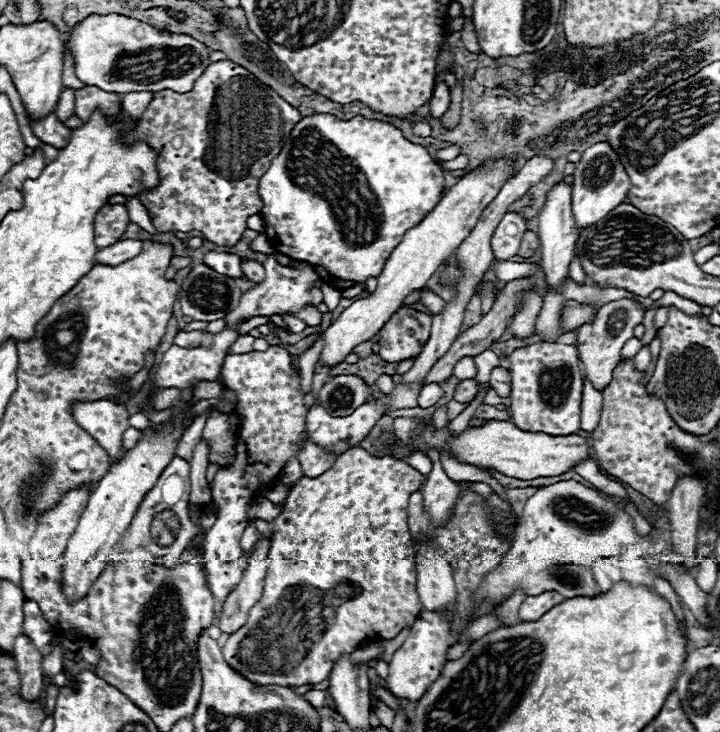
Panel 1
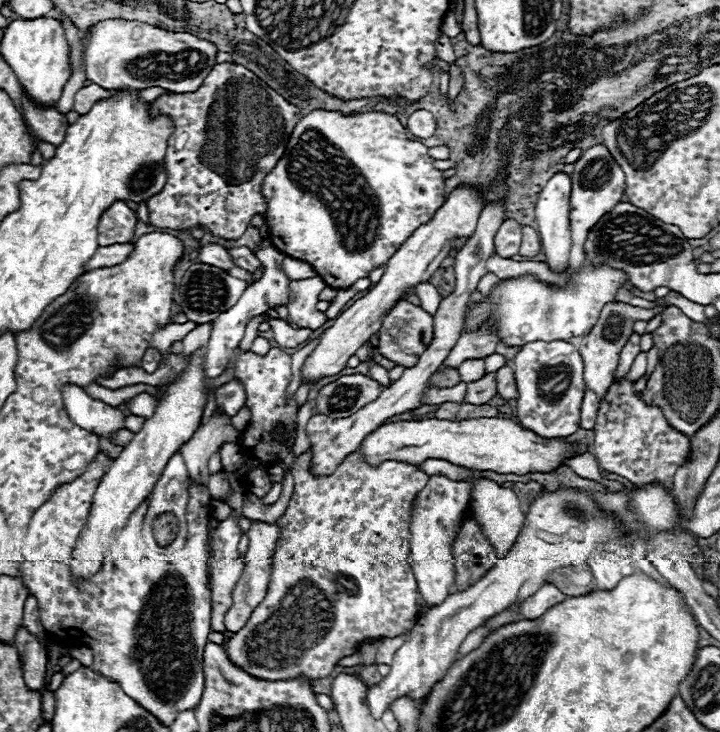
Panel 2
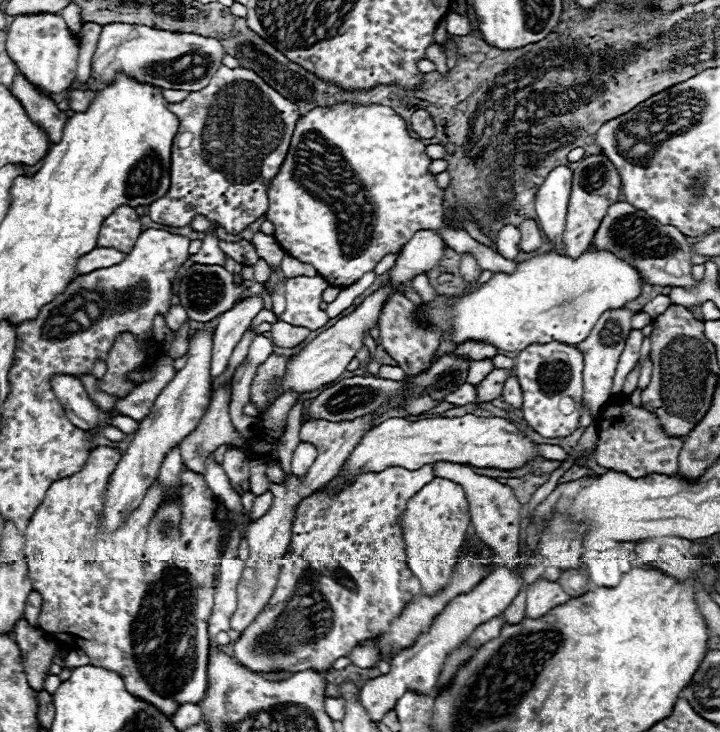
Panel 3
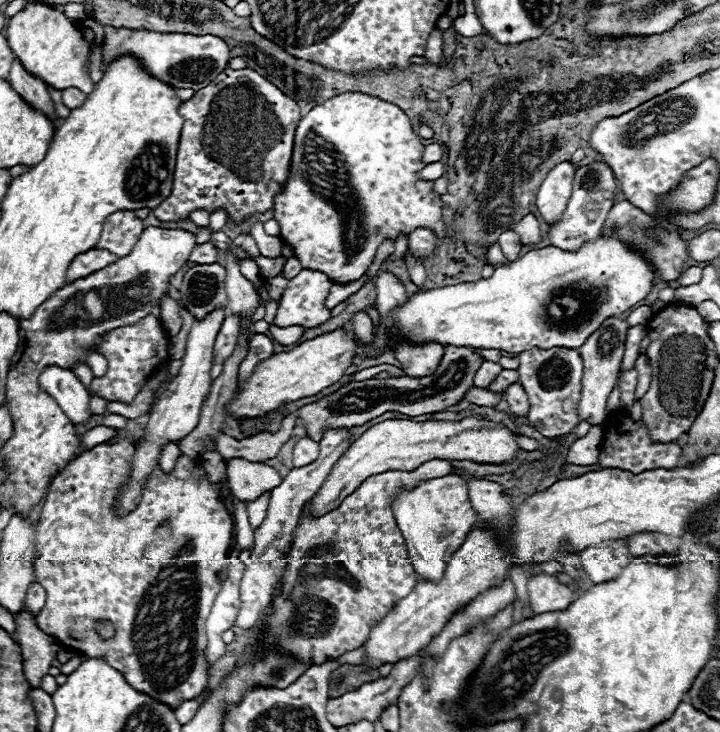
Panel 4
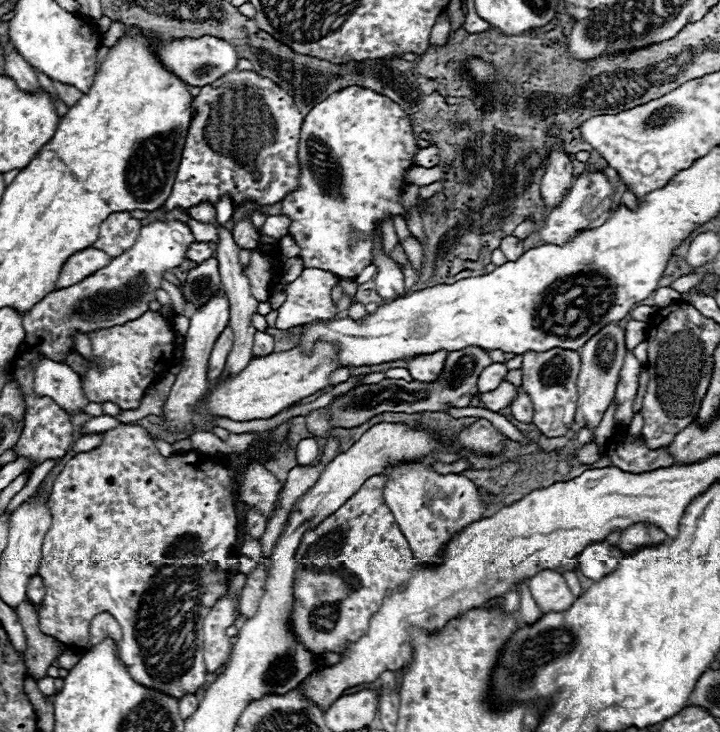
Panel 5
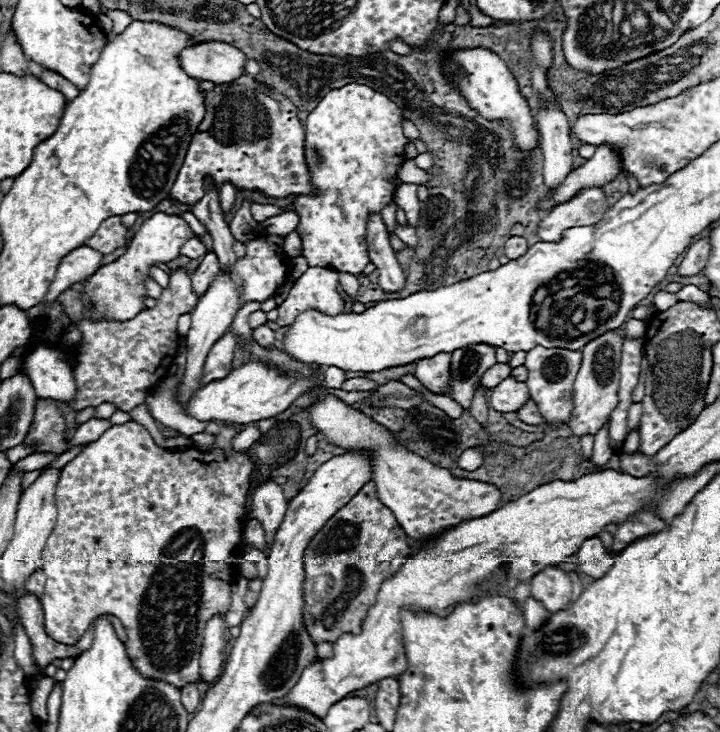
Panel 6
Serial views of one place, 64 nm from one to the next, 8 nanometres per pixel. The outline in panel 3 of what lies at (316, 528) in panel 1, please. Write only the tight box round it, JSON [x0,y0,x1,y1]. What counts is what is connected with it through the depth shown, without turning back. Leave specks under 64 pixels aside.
[234,442,434,672]

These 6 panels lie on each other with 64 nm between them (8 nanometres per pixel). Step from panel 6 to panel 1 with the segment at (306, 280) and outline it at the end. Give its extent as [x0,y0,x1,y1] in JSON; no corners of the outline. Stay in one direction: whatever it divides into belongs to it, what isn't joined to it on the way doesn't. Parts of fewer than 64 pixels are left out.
[296,306,322,326]

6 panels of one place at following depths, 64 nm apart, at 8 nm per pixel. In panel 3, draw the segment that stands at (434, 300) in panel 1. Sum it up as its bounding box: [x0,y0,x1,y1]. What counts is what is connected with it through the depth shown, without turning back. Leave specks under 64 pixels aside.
[410,274,438,304]

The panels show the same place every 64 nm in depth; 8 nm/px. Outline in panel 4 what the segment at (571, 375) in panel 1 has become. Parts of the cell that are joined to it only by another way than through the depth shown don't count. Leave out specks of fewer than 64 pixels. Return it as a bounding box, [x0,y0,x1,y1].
[518,348,582,438]

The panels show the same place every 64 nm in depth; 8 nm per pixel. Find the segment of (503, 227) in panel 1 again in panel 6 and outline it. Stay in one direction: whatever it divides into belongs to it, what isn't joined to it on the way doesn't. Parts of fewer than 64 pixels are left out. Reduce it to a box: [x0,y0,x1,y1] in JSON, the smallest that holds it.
[502,236,528,260]

